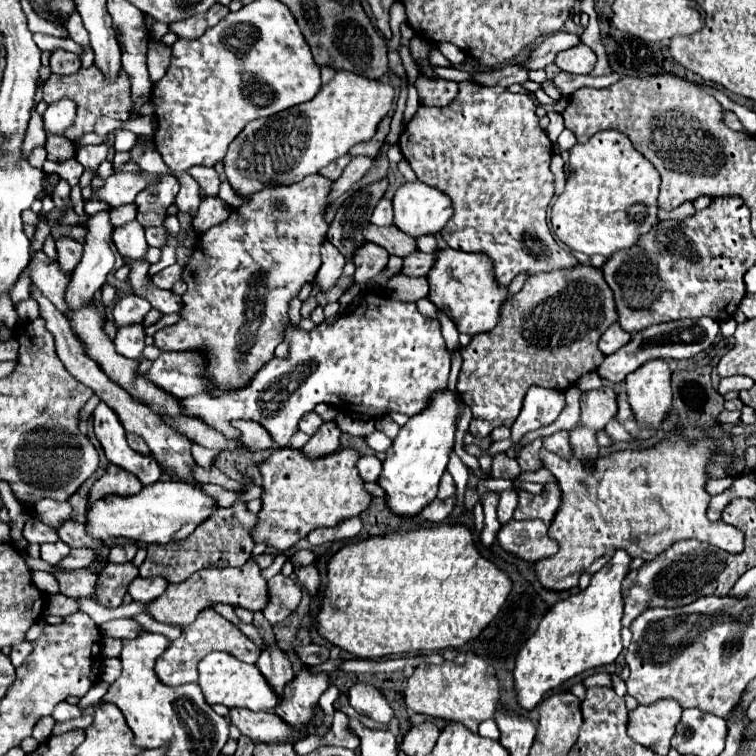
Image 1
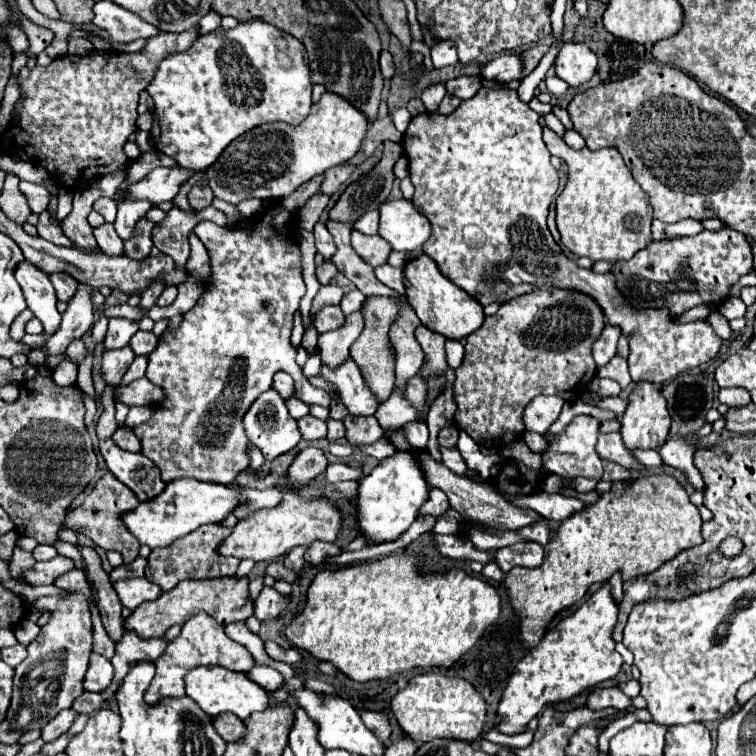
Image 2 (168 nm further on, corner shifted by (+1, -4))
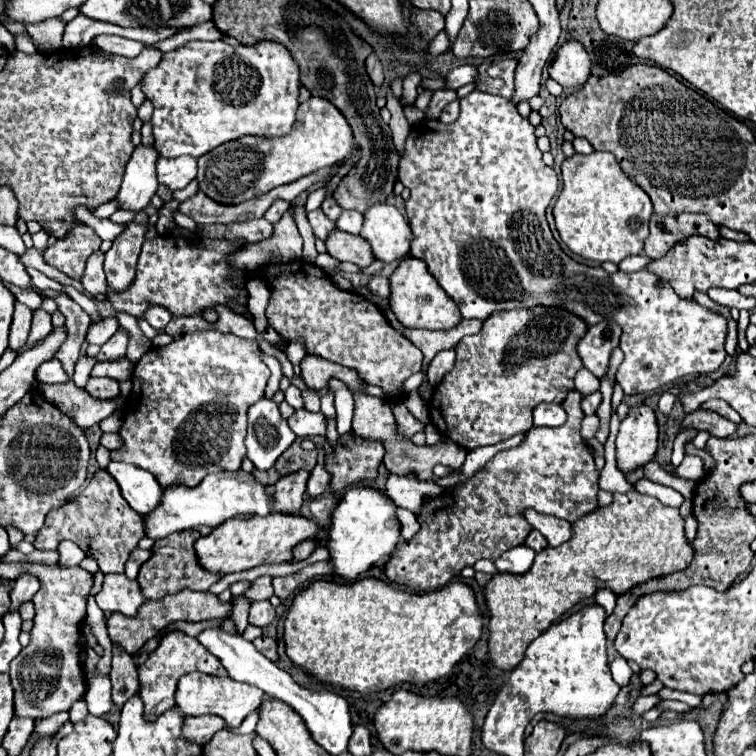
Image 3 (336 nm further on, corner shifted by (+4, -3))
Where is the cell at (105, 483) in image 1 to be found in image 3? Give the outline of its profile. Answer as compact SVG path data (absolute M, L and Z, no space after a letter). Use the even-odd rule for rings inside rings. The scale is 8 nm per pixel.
M98 470L78 496L68 500L64 506L48 512L46 522L34 540L34 546L38 550L56 550L62 540L72 540L88 556L94 556L98 560L104 574L124 574L124 562L128 560L140 538L144 538L142 516L138 516L138 512L134 512L126 504L126 500L122 500L116 480L106 470Z

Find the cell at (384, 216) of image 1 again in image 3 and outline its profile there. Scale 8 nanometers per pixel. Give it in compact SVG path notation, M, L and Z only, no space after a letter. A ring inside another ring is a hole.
M344 210L338 218L338 230L344 230L344 232L350 232L350 234L360 234L362 230L362 224L364 224L364 216L360 212L354 212L354 210Z

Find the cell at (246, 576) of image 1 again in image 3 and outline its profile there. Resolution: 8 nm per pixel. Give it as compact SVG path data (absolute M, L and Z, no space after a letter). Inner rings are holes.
M184 588L178 594L166 596L162 600L146 600L142 608L138 610L136 616L122 616L122 614L112 614L108 618L108 634L112 642L120 644L128 654L136 654L150 638L154 638L168 622L176 620L188 620L188 622L200 622L200 620L214 620L214 618L228 618L232 614L232 602L222 602L216 594L212 592L198 592Z

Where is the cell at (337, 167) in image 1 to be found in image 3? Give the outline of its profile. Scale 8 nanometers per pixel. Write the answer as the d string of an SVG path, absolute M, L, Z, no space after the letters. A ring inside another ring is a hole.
M278 200L278 202L274 202L268 210L266 210L266 214L264 214L264 218L270 222L270 224L276 224L280 218L282 218L282 214L284 214L284 210L288 210L290 208L290 204L288 202L284 202L284 200Z

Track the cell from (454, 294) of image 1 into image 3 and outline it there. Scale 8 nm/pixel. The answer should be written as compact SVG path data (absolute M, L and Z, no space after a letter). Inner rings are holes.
M406 258L400 262L400 266L390 276L390 310L396 314L396 318L408 326L408 328L426 328L426 330L450 330L456 328L462 322L462 314L454 300L446 296L446 292L440 288L440 284L434 280L434 276L428 272L422 260L418 258Z

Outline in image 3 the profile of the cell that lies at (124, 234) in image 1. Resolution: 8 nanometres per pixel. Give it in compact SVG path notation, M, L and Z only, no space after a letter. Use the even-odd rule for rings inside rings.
M138 146L126 164L126 174L122 188L116 196L120 210L140 212L150 204L150 198L158 190L158 180L154 176L158 152L154 146Z

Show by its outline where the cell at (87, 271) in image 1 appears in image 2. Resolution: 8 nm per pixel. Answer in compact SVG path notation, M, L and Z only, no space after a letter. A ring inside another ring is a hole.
M79 285L73 299L67 303L67 311L63 313L63 319L61 319L61 329L57 333L53 333L53 337L47 337L45 347L29 351L29 355L27 355L29 365L39 367L47 361L49 355L63 355L65 345L69 345L69 341L83 337L91 329L91 325L93 325L91 291L93 291L93 287Z

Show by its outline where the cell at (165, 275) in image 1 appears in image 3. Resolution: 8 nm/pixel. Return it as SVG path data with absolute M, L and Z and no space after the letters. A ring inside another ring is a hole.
M150 304L146 308L144 318L148 320L148 324L156 330L164 330L164 326L172 320L172 314L166 310L166 306L158 306L158 304Z

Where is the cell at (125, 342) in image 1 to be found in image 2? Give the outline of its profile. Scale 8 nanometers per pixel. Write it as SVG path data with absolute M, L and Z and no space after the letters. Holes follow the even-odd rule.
M123 347L123 349L113 349L113 351L105 351L103 361L101 361L101 377L107 385L111 387L119 387L127 367L131 365L131 361L135 359L131 347Z

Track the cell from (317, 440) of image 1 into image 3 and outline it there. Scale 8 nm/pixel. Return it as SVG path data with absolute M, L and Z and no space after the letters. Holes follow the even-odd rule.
M298 470L298 472L292 472L284 478L280 478L274 484L272 512L290 512L290 514L298 512L300 504L304 500L308 478L310 478L310 472L306 472L306 470Z

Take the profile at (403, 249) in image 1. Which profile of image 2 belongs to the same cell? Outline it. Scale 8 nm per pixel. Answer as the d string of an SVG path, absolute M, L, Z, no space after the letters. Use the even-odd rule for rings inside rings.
M351 231L351 245L353 251L373 267L383 265L387 261L387 255L391 253L391 245L387 245L387 241L379 235L363 235L359 231Z

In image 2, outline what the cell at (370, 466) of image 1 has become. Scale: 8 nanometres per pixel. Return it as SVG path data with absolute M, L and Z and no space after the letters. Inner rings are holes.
M331 463L325 469L325 481L329 483L337 483L337 481L351 481L351 479L359 479L361 471L347 467L345 463Z

